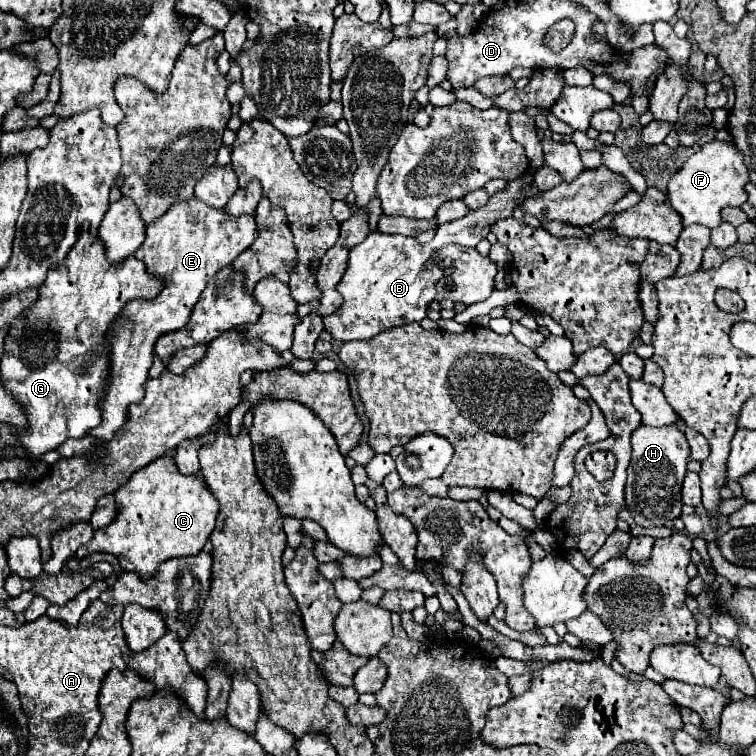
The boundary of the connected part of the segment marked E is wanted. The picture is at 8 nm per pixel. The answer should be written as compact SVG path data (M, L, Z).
M196 197L174 203L162 217L156 217L146 225L146 241L140 245L134 257L146 263L150 275L166 279L166 287L154 299L130 301L108 333L112 379L100 405L102 423L90 431L92 437L110 441L110 437L124 425L126 409L144 397L142 385L152 367L156 339L162 333L170 333L186 325L200 293L206 289L208 279L218 273L218 269L230 265L254 243L256 237L254 215L232 217L226 213L226 209L214 209Z

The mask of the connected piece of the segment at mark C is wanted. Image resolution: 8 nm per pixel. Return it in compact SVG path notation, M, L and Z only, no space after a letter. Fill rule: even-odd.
M170 455L160 457L158 461L152 461L150 465L146 465L146 469L140 469L138 473L134 473L134 477L130 477L126 485L116 489L114 499L116 499L114 521L106 527L96 529L90 543L82 545L76 551L76 557L84 559L86 555L96 553L96 551L112 553L118 557L124 571L136 571L142 579L152 577L156 573L156 567L170 557L198 555L214 529L214 521L218 515L218 507L220 507L220 503L214 499L208 485L198 475L182 475L176 467L174 457Z

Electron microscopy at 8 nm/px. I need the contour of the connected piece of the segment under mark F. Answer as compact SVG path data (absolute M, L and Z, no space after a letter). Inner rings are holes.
M708 141L700 151L690 155L684 165L668 181L668 203L682 215L684 227L692 223L706 225L710 229L722 223L720 211L724 207L740 207L746 203L746 183L750 173L744 165L742 151L732 141Z

